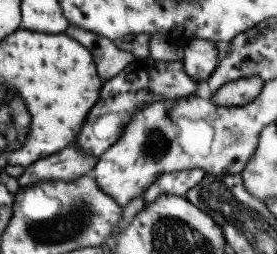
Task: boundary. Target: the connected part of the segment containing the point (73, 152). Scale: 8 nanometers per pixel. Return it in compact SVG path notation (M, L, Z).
M70 145L60 153L48 155L40 161L26 165L16 178L21 187L40 181L70 181L81 175L89 175L97 157L82 151L77 145Z

